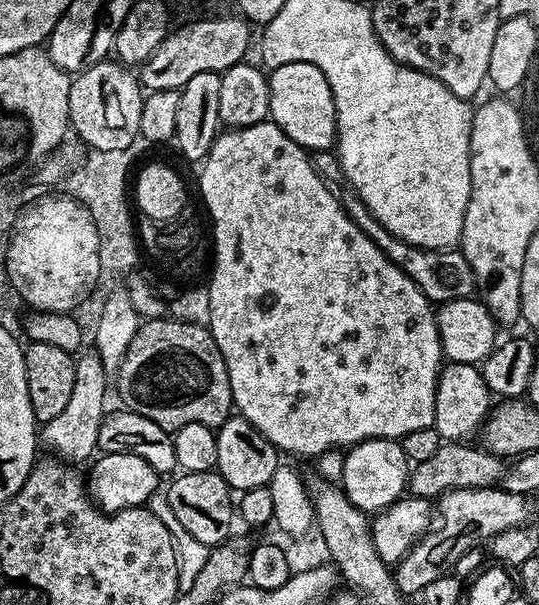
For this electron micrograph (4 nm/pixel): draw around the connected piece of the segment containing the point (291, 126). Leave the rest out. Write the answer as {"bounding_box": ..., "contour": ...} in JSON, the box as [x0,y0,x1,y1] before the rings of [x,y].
{"bounding_box":[269,63,336,150],"contour":[[[286,63],[271,70],[269,118],[287,137],[294,139],[304,150],[331,150],[336,144],[336,108],[330,83],[314,63]]]}

